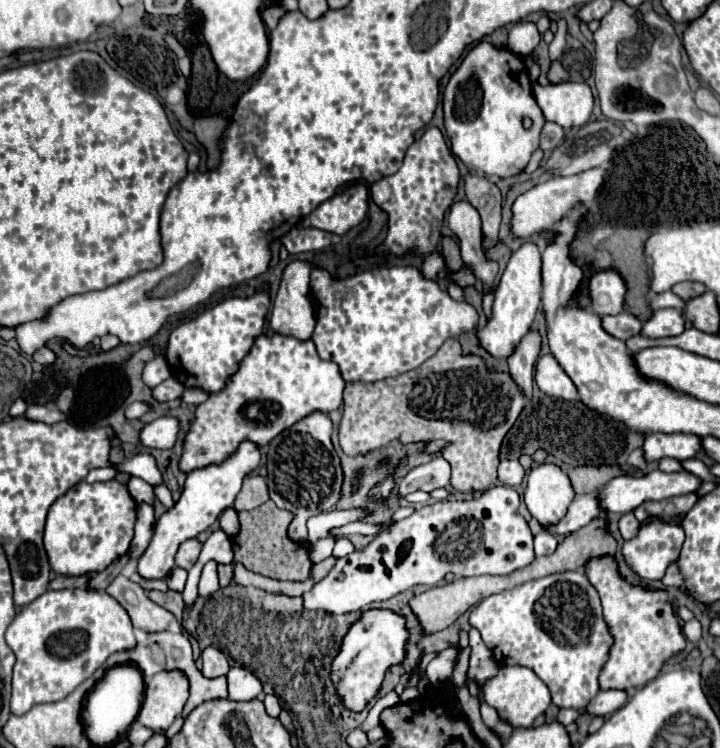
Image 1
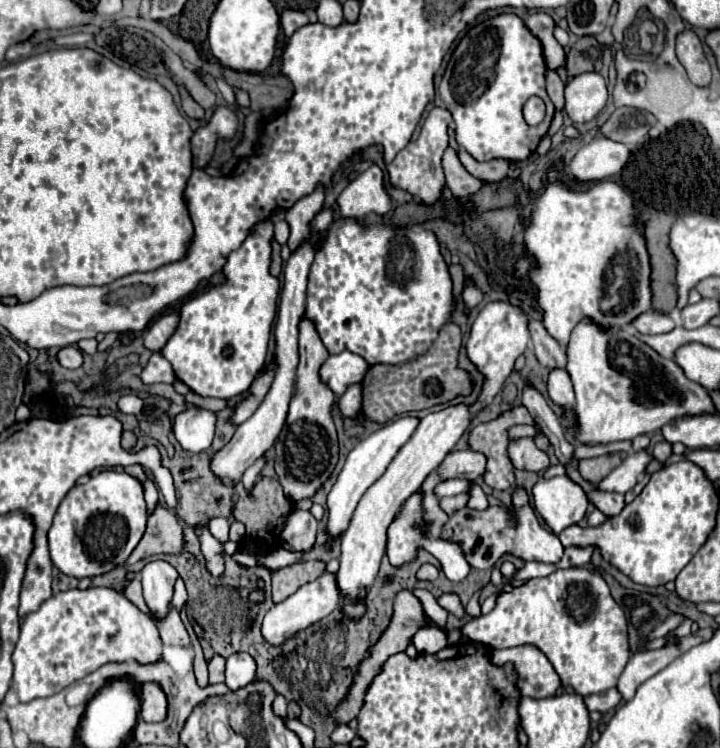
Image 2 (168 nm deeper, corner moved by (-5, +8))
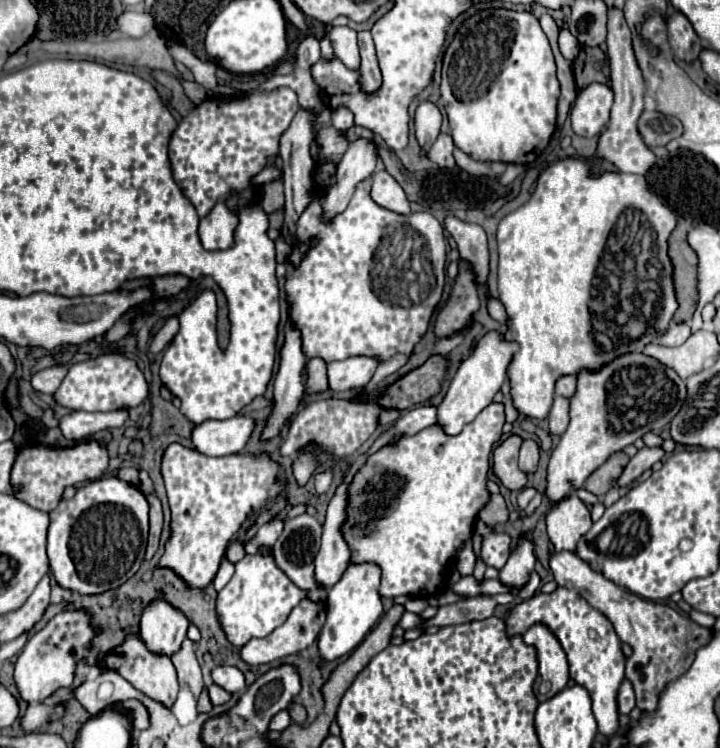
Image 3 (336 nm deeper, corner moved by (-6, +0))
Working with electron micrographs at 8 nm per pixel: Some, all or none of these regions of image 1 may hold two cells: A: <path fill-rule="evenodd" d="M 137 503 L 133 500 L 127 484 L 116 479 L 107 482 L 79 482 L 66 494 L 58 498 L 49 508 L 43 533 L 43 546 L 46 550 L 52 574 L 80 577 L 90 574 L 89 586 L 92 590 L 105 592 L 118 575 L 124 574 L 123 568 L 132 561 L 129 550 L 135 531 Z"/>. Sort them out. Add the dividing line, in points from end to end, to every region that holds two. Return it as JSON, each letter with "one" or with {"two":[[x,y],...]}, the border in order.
{"A":{"two":[[128,553],[126,552],[92,576]]}}

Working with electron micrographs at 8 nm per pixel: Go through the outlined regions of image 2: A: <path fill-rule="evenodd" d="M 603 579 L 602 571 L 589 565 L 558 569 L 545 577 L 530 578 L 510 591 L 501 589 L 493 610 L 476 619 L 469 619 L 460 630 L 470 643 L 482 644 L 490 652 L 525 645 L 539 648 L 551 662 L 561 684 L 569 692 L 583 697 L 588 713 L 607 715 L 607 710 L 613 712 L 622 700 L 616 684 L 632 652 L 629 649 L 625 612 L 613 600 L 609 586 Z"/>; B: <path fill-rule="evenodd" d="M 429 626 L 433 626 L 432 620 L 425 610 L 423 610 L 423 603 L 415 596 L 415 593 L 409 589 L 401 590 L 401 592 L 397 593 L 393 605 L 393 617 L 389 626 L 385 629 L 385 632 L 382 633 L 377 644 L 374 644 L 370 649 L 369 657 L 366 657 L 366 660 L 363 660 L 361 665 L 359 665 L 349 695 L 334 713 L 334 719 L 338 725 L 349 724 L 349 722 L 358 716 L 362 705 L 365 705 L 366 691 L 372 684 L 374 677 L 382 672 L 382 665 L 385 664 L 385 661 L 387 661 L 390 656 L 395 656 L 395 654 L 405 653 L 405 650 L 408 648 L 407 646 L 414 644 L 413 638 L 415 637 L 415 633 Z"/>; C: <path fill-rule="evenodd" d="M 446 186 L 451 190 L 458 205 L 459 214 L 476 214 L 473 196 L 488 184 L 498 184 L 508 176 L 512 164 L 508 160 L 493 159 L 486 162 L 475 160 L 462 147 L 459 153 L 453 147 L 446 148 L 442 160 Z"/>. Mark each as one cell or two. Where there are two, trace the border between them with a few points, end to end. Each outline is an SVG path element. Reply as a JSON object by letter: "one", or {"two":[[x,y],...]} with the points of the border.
{"A":{"two":[[615,687],[590,693],[583,697]]},"B":"one","C":{"two":[[458,154],[457,157],[460,163],[484,184]]}}

